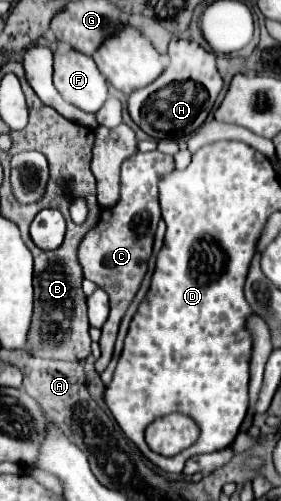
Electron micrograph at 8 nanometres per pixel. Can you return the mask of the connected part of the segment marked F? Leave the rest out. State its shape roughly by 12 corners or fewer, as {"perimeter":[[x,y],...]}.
{"perimeter":[[55,53],[53,83],[65,101],[97,113],[109,97],[95,61]]}

